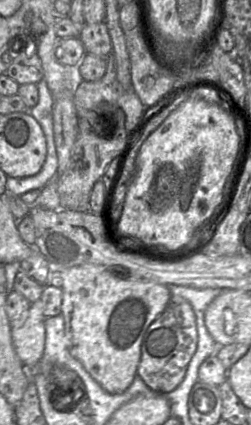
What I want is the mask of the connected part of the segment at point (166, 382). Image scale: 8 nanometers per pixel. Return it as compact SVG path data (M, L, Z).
M171 295L165 310L144 334L137 376L141 377L151 391L167 395L183 381L187 366L196 351L197 342L196 317L192 306L182 297Z

